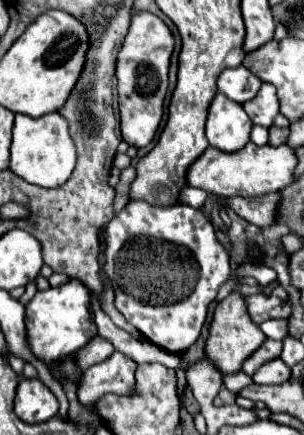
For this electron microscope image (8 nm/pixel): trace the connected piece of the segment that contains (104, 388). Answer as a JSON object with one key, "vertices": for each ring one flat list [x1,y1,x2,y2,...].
{"vertices":[[114,352,108,360,88,368,78,384,78,402,82,406,94,406,104,394,126,394,130,396,136,388,134,380,136,362,128,356]]}

